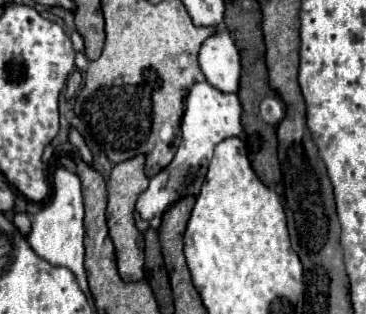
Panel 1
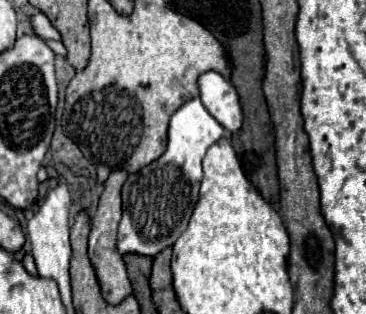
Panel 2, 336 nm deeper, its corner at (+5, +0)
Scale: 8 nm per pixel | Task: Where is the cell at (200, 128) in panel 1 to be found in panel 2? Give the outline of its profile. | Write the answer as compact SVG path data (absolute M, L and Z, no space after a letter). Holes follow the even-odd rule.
M200 97L186 101L170 119L166 153L154 163L128 175L122 187L122 221L118 227L118 251L154 257L160 249L174 245L184 233L198 201L202 159L212 143L224 135L224 127L208 113Z

